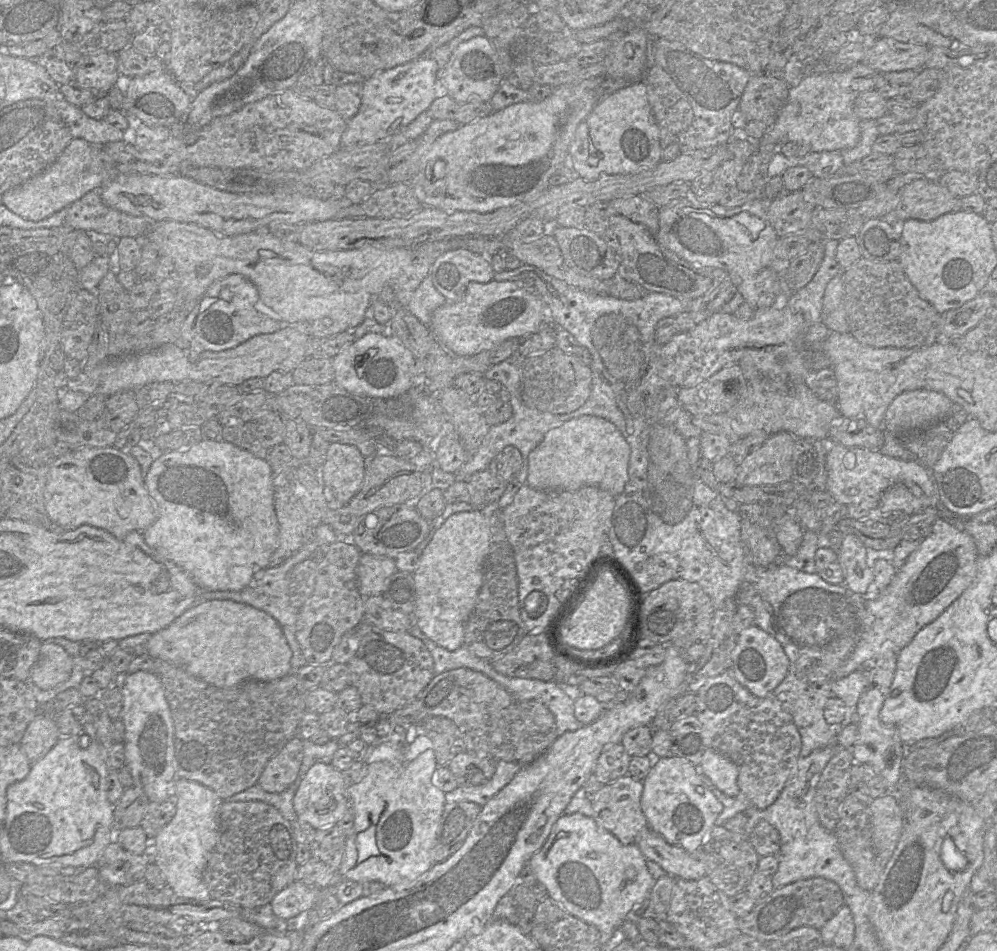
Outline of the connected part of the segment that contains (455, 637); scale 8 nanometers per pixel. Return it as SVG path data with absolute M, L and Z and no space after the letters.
M482 508L458 512L435 531L413 573L416 602L412 619L435 644L455 651L463 645L465 625L483 583L490 547L489 518Z

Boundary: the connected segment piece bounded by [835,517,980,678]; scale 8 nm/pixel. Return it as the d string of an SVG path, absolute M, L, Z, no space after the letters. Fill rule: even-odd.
M942 517L936 518L932 533L909 555L888 587L873 598L866 598L871 625L863 632L850 657L836 671L835 678L846 677L858 670L863 663L876 660L884 652L899 653L924 626L938 618L973 583L979 558L976 544L969 534Z

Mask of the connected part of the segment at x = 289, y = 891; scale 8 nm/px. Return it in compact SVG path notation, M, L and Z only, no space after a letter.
M293 881L273 897L270 902L272 911L275 916L285 920L293 918L301 912L308 912L321 890Z

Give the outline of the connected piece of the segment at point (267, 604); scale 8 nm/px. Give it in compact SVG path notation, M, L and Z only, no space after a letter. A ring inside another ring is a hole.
M320 524L314 530L313 540L311 542L305 543L298 552L296 552L282 564L275 567L268 566L266 569L257 572L253 576L250 583L243 589L239 591L199 591L196 595L194 604L199 604L210 600L231 600L237 603L247 604L256 609L266 612L280 625L292 652L291 672L296 671L302 666L306 665L307 662L295 637L295 628L298 621L298 610L291 605L289 599L288 575L294 566L306 559L312 558L314 551L319 546L330 545L336 542L338 539L341 538L334 532L334 530L330 526L326 524Z

